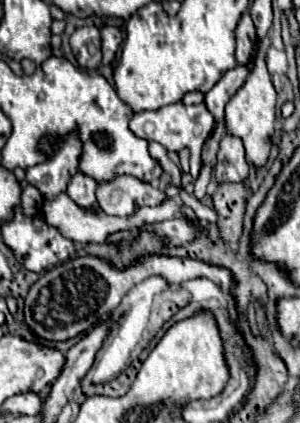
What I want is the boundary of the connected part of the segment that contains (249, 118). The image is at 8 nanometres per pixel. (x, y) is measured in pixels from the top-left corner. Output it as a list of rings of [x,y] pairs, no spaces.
[[[268,36],[262,39],[254,60],[254,69],[250,71],[246,83],[234,93],[234,97],[226,105],[226,127],[228,127],[228,133],[238,135],[244,141],[246,161],[256,165],[256,167],[260,167],[260,165],[264,165],[268,161],[270,145],[272,145],[272,135],[275,132],[276,115],[274,115],[274,107],[276,107],[277,94],[274,91],[272,77],[268,73],[265,59],[270,43]]]

